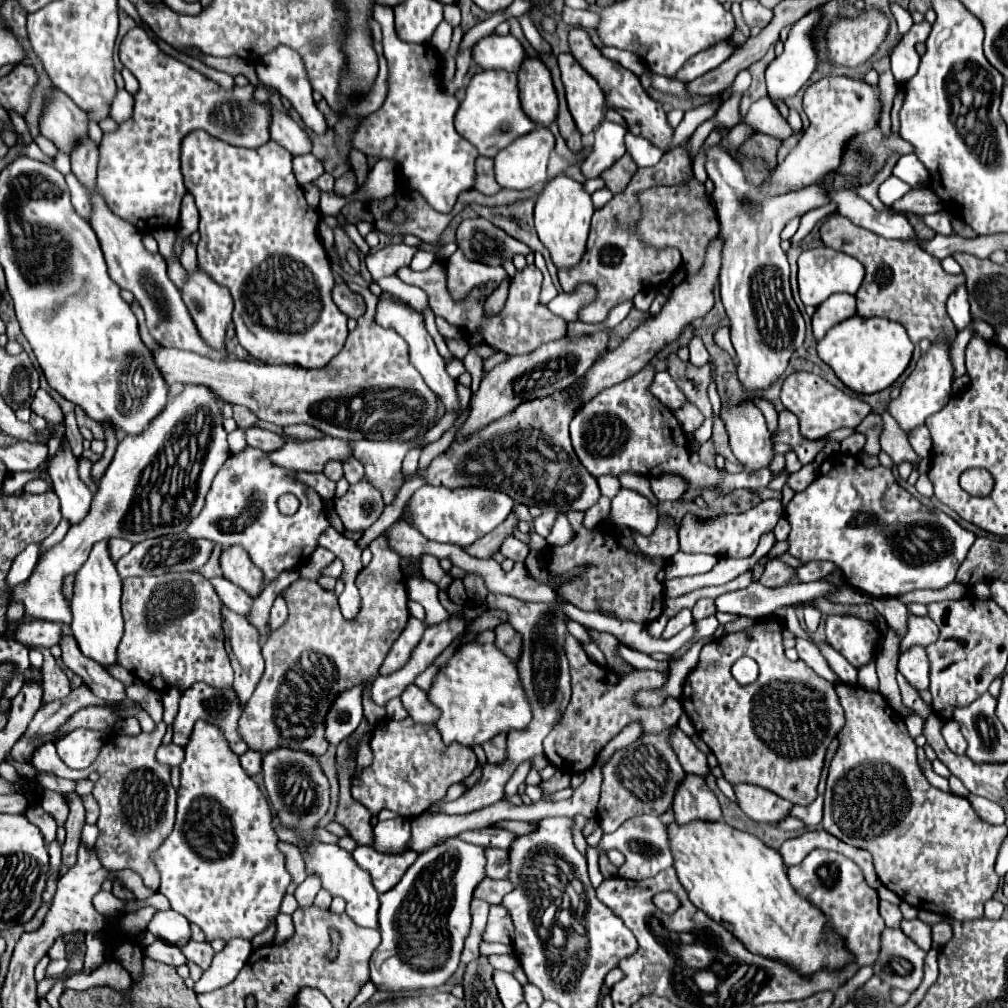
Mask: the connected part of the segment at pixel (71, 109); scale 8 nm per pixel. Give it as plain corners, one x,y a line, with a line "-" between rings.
54,88
40,118
40,130
42,136
52,140
60,152
70,154
74,142
88,136
88,114
70,102
64,92

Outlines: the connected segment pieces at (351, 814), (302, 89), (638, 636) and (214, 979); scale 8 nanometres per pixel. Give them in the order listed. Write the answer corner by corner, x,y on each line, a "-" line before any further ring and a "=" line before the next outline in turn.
344,760
344,764
340,764
342,778
340,778
340,796
338,796
338,808
334,814
334,822
342,824
348,830
348,836
354,838
358,846
374,846
370,814
350,794
350,776
354,768
356,768
356,762
=
276,46
270,54
264,54
256,62
256,76
258,76
258,82
262,82
266,88
278,90
280,96
284,96
284,98
288,98
292,102
296,112
302,116
306,128
314,130
316,134
324,134
326,132
324,116
316,108
316,104
312,100
312,86
310,86
310,80
306,78
306,70
302,66
302,58
300,58
300,54
296,50
290,50
288,46
=
566,606
564,608
568,612
570,618
574,618
576,622
580,622
586,628
594,628
598,632
608,632
612,636
616,636
620,642
628,644
628,648
632,650
640,650
644,654
652,654
652,652
662,652
662,654
674,654
692,634
694,628
686,628
680,634
676,634
670,640
662,640
662,638
654,638
650,636
650,632
646,630
646,626
634,624
634,622
622,622
604,614
596,614
596,612
582,612
576,606
=
232,938
222,952
218,952
212,960
212,966
204,972
204,976
194,984
196,994
218,990
232,982
234,976
242,970
248,956
252,952
252,944
242,938

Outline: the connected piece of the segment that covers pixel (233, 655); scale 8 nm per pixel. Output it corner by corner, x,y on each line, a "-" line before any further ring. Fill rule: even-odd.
226,606
222,608
224,632
230,648
230,660
234,668
234,690
240,704
246,706
256,684
264,674
264,660
260,654
260,634
246,620
246,616
234,614

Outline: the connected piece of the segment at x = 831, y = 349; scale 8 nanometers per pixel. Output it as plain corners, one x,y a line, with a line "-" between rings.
854,316
846,322
840,322
838,326
834,326
834,330
830,330
826,334
826,338
818,340
818,356
834,370
834,374
854,392
864,392
864,394
874,394
880,392
888,386
892,386
896,382
896,378
906,370
910,358
912,358
912,350
914,344
910,342
904,326
900,326
898,322
892,322
888,318
862,318
862,316

